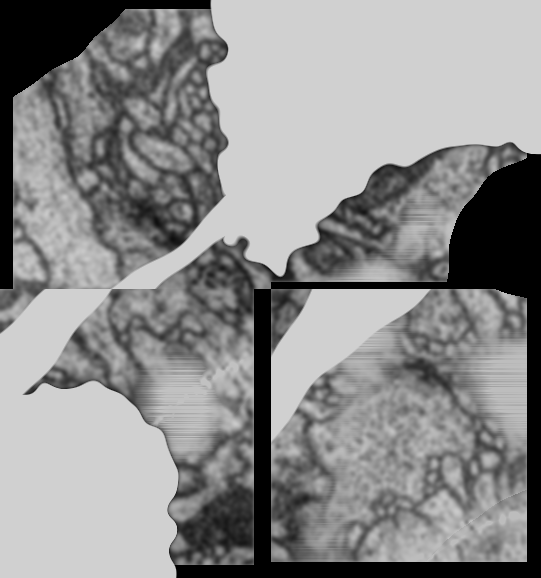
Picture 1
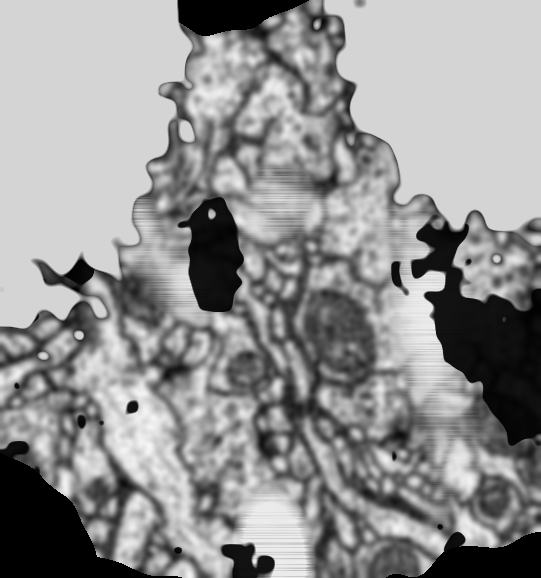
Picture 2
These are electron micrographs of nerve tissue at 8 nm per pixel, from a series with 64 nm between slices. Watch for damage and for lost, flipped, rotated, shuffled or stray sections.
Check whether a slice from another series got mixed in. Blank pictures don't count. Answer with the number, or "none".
none

